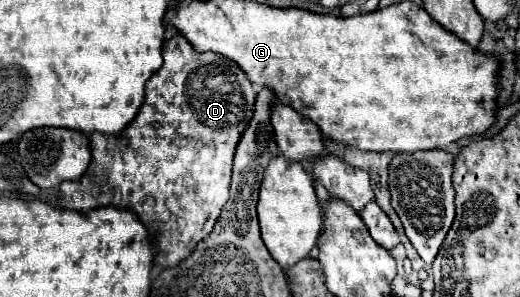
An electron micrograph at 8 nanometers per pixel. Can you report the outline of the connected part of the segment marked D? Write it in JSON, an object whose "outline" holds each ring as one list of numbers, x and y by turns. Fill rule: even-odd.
{"outline":[[173,35,163,43,163,65,145,85,145,101,137,117,117,135,91,133,91,163,77,183,61,183,59,205,73,211,89,211,97,207,129,207,141,221,157,233,159,253,155,265,175,267,187,259,195,245,213,231,221,207,229,199,231,167,235,147,247,129,255,109,255,91,241,67,217,53,197,53,181,35]]}

